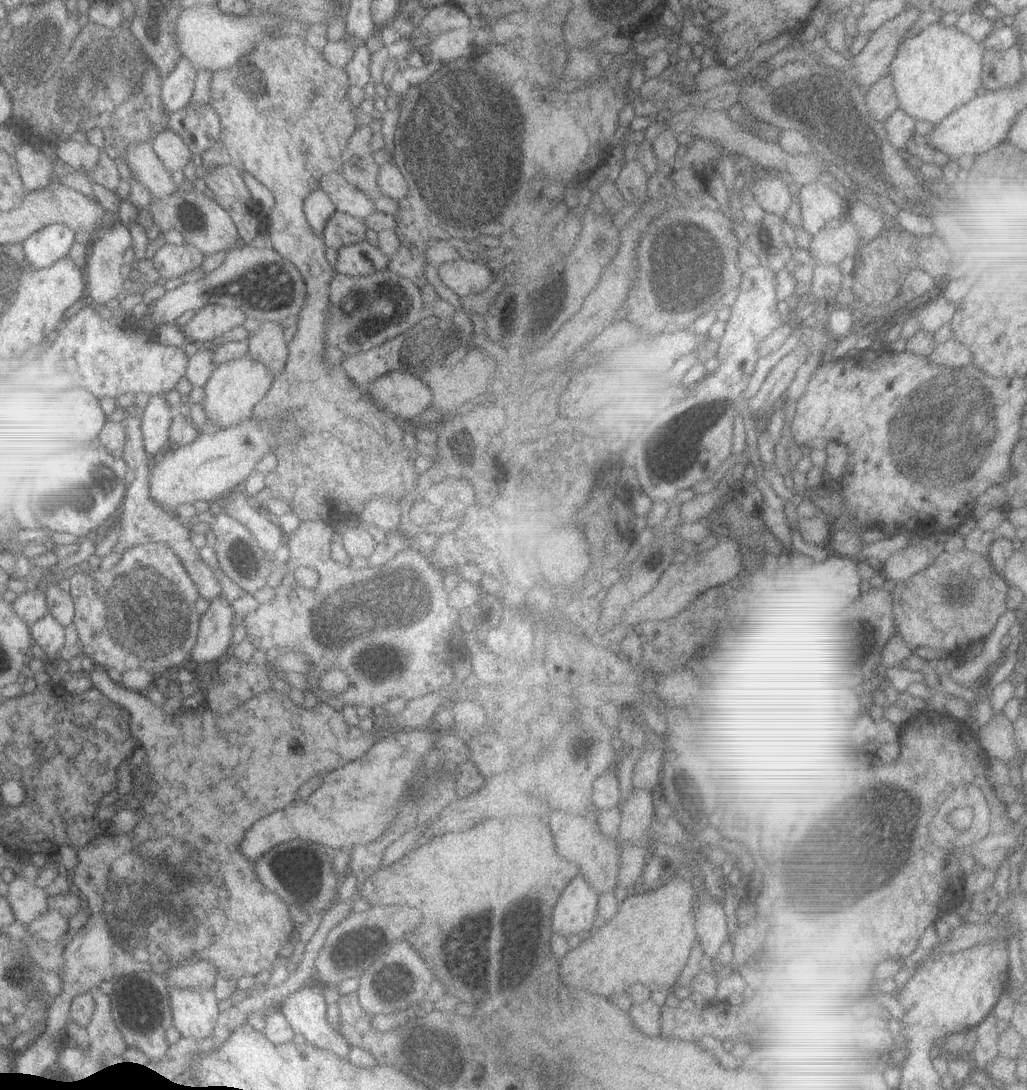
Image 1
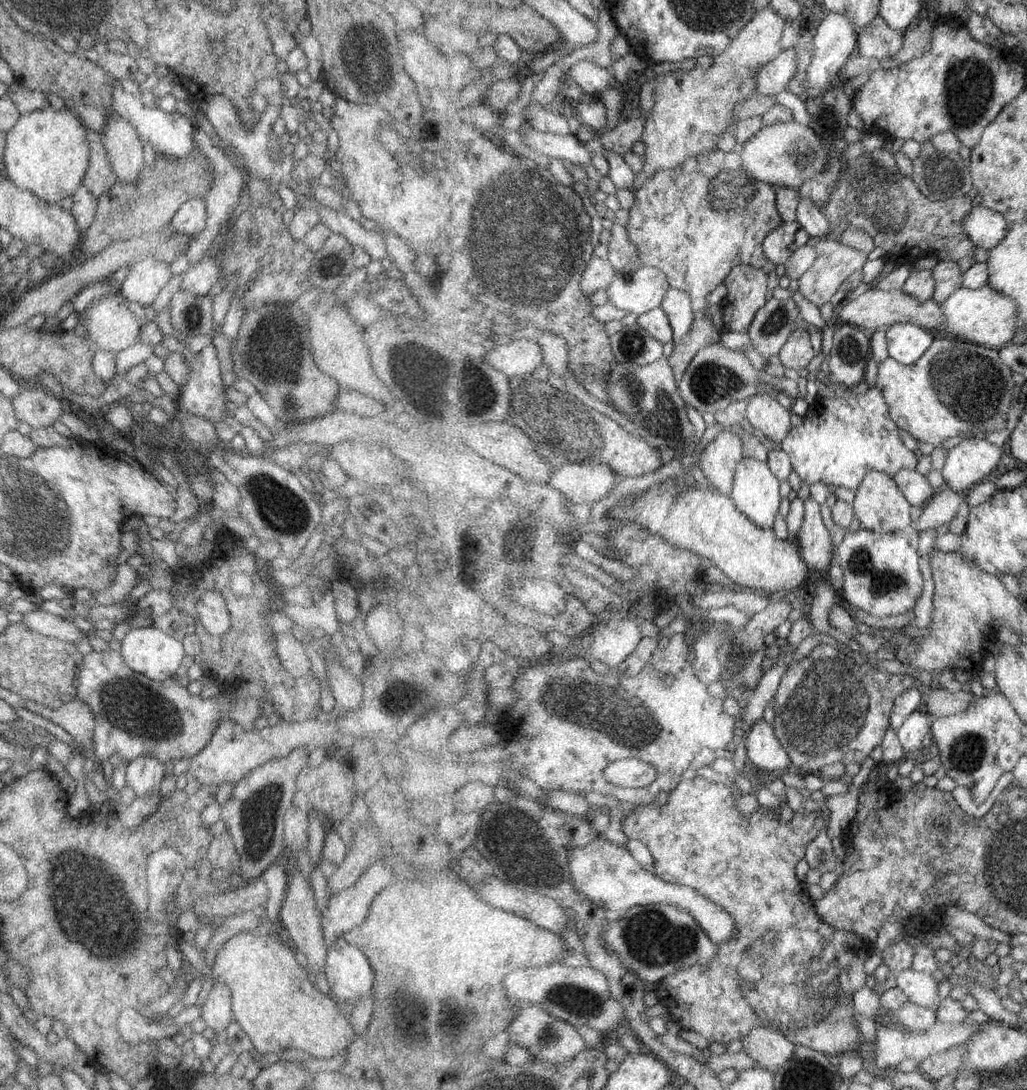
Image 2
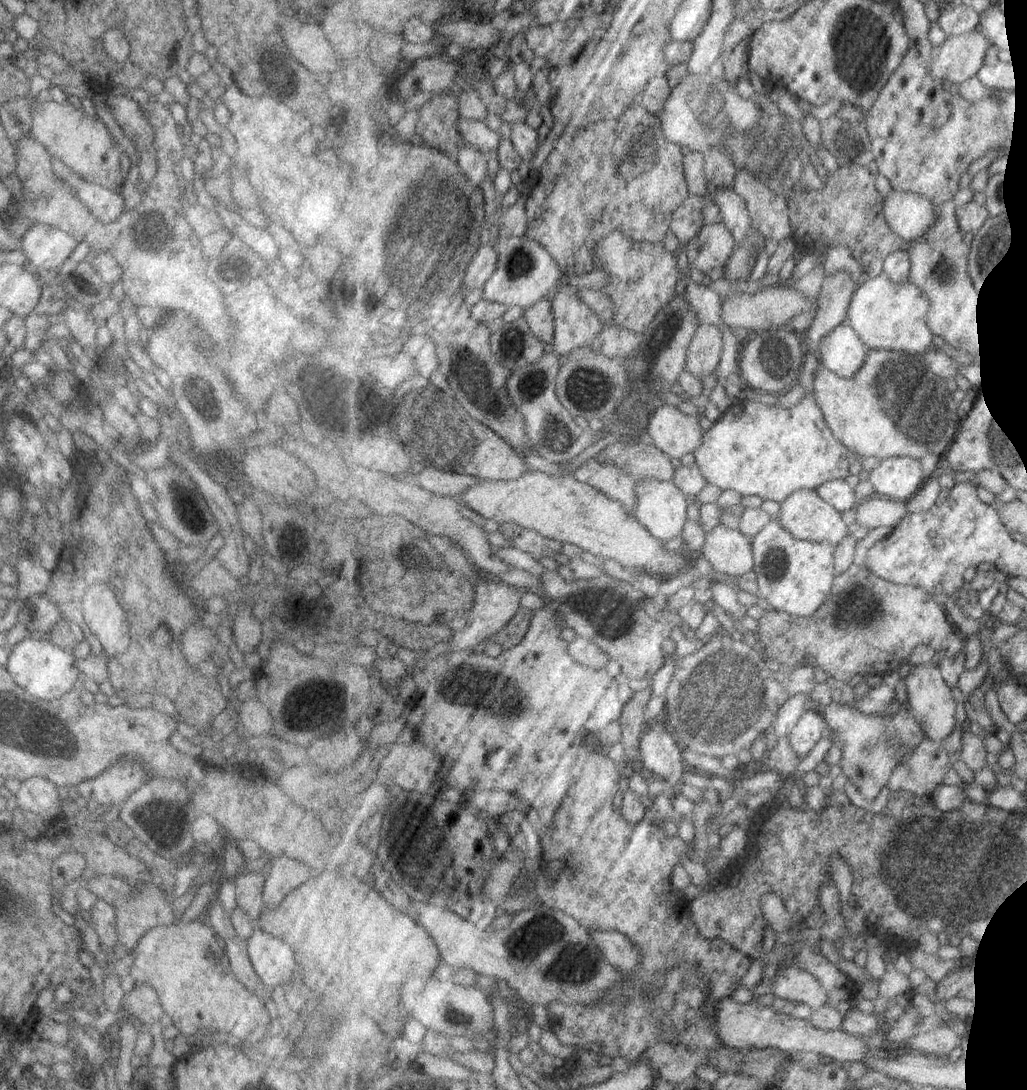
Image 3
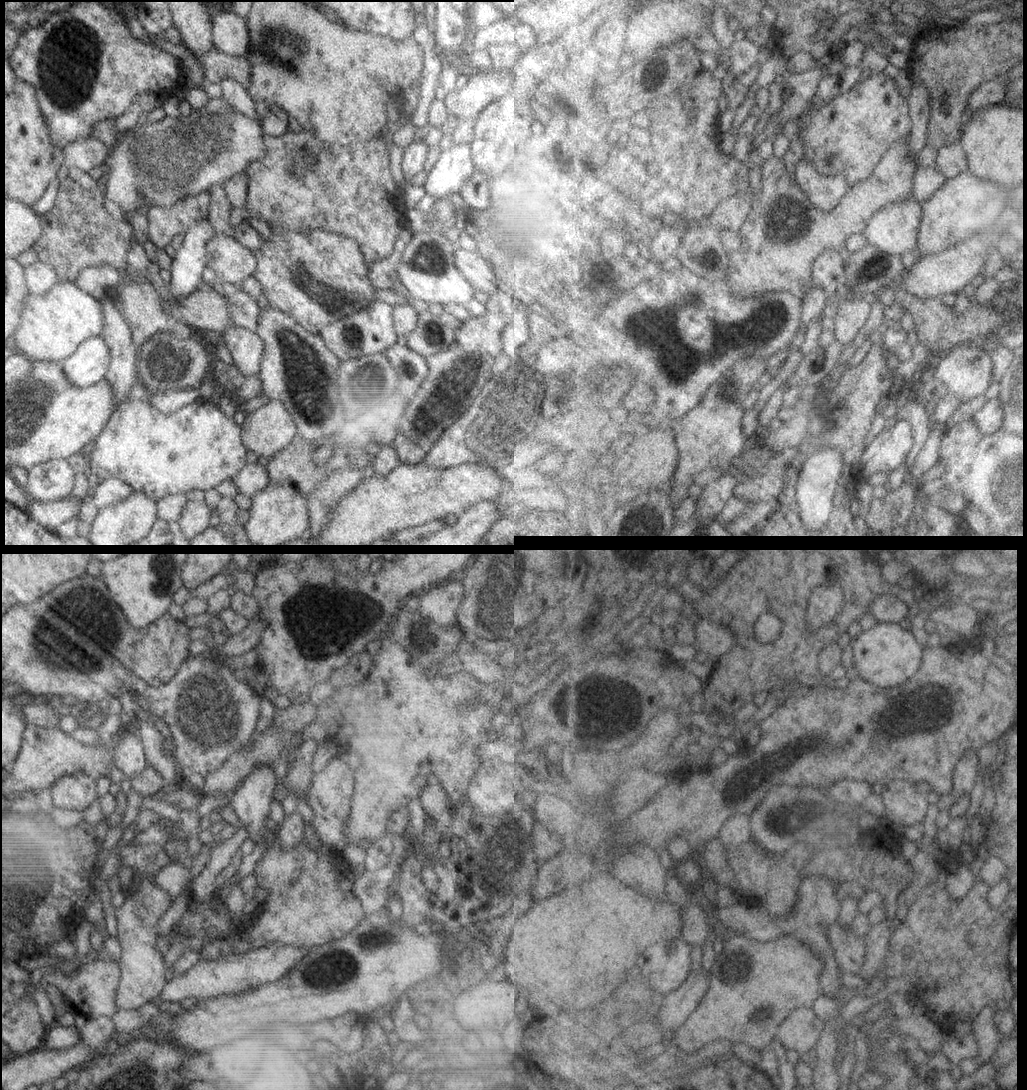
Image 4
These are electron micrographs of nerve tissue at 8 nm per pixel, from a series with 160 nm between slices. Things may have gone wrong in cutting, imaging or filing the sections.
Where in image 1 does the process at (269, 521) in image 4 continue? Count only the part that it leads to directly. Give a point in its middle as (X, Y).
(234, 386)

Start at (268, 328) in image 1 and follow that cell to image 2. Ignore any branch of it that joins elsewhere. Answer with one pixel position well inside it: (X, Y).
(720, 459)

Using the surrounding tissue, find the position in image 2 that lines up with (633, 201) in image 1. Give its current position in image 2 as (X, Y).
(338, 273)

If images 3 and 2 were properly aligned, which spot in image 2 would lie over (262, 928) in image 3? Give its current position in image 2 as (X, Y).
(337, 930)

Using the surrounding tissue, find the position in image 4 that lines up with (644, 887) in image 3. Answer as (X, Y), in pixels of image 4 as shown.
(280, 895)

